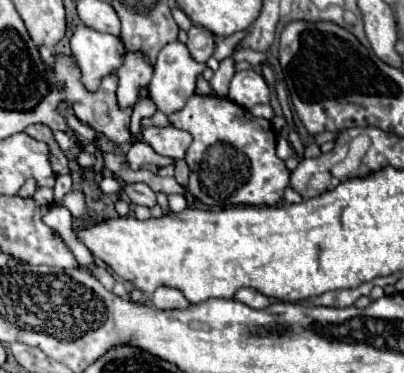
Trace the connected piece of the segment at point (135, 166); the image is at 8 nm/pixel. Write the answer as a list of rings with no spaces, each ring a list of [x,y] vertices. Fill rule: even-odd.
[[[139,140],[131,144],[131,148],[129,148],[127,154],[129,154],[129,166],[131,166],[131,170],[151,170],[151,172],[157,172],[159,168],[169,166],[169,164],[175,162],[169,156],[157,154],[147,142],[139,142]]]

